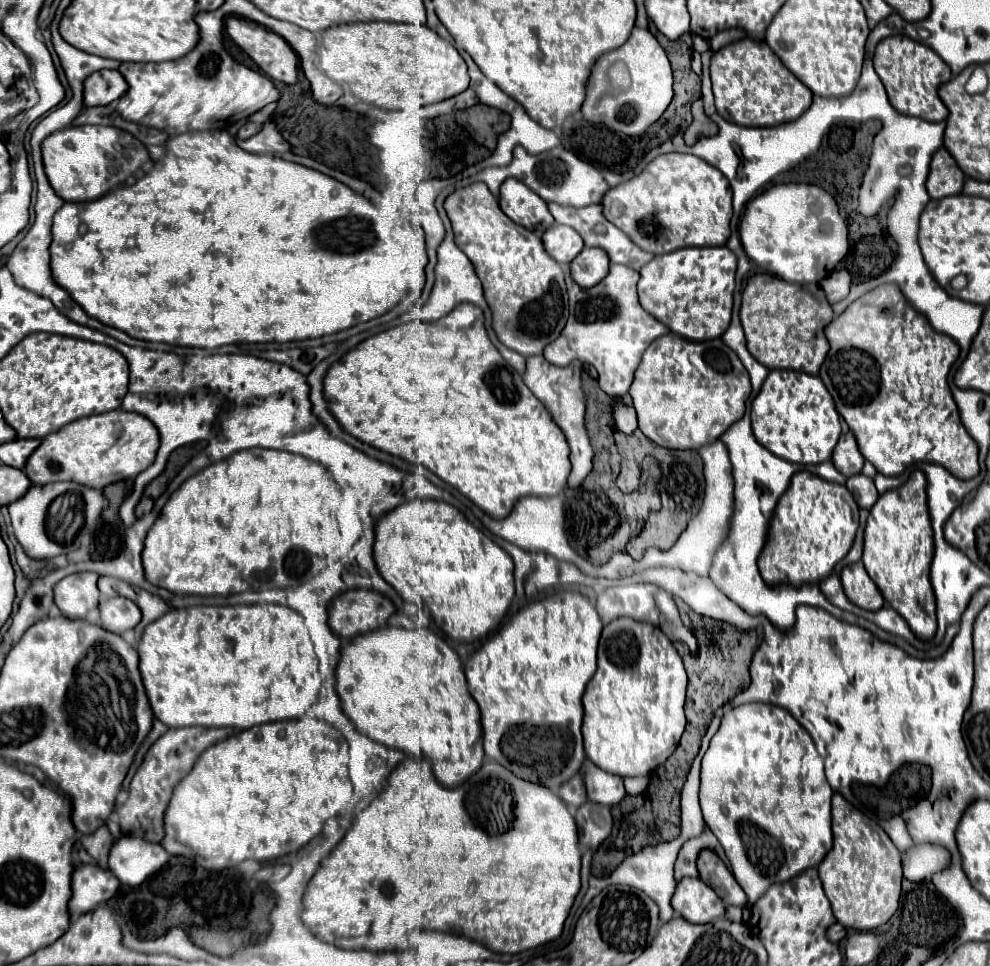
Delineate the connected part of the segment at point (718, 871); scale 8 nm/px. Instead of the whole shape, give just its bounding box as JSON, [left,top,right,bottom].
[697,849,747,905]

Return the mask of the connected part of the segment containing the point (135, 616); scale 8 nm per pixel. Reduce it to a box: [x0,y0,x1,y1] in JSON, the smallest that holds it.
[99,597,141,635]

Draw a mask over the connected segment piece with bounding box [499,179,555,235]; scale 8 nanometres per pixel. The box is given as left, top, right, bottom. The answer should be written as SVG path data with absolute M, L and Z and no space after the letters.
M507 179L501 185L499 207L511 221L533 231L535 235L541 235L555 223L547 211L547 203L539 199L539 195L535 195L525 183L519 183L519 179Z

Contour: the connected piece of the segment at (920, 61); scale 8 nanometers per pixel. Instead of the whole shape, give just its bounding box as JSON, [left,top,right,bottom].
[873,35,951,121]

